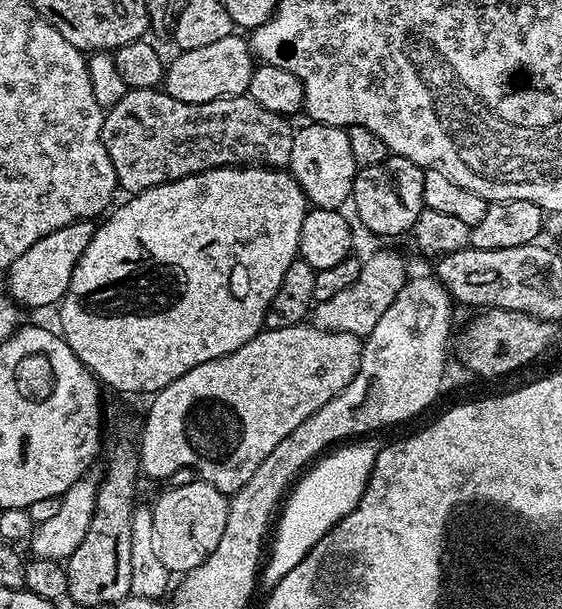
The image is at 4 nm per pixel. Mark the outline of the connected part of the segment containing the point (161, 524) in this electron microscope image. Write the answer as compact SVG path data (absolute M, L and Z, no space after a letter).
M198 478L165 491L152 505L153 546L170 573L196 569L217 548L228 521L230 501L207 480Z

